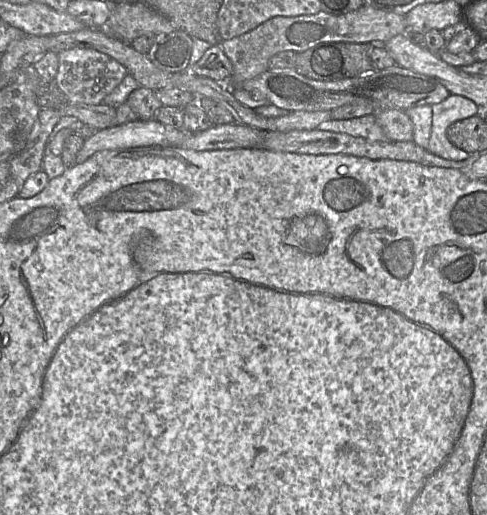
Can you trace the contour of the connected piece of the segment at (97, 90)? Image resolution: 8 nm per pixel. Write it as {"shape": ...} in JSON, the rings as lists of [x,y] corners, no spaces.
{"shape":[[[75,47],[58,53],[59,67],[55,85],[66,96],[68,103],[99,105],[128,74],[125,66],[114,58],[92,48]]]}

